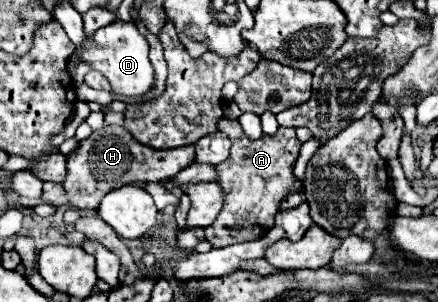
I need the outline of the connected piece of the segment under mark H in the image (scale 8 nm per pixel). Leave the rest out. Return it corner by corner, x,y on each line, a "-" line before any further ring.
105,126
103,130
93,132
87,140
79,144
79,148
67,156
67,178
63,188
69,196
69,204
75,208
95,210
105,194
121,184
133,182
167,182
177,176
181,168
193,164
193,148
175,148
175,150
153,150
137,140
119,126

